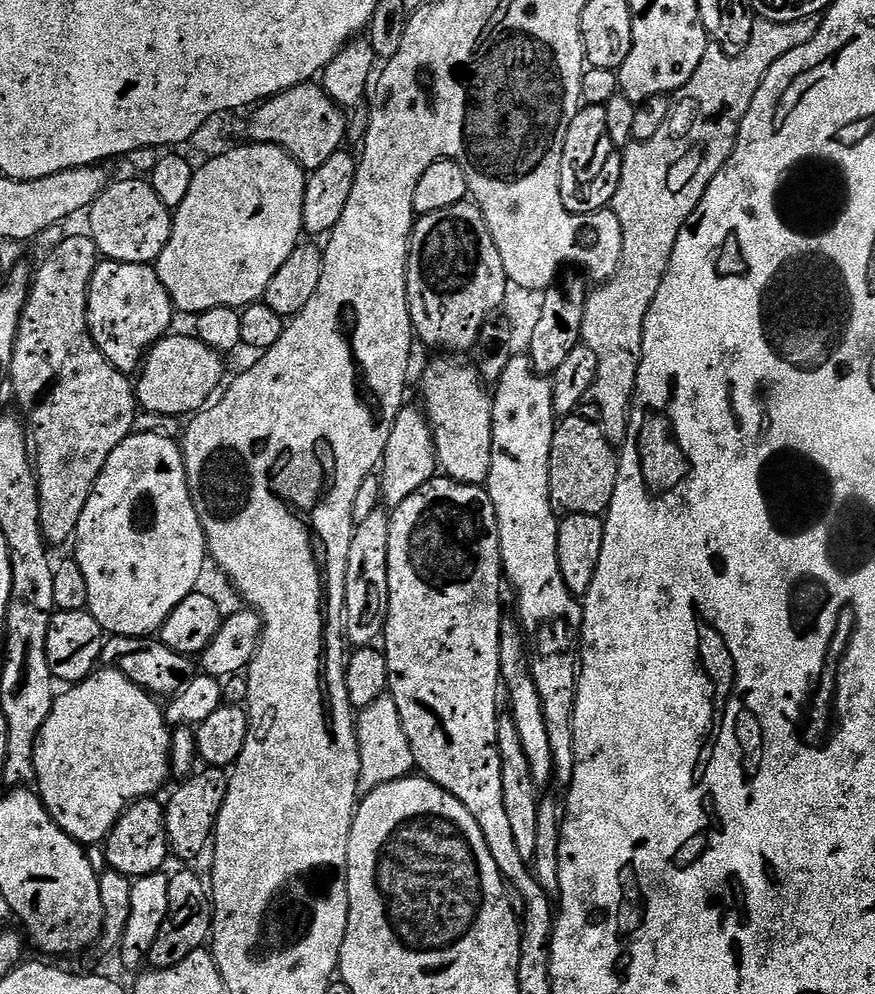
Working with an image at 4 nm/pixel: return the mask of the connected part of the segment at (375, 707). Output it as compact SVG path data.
M392 695L379 696L374 702L364 704L361 709L356 720L356 741L360 747L360 790L367 794L386 782L413 775L416 759L410 738L406 738L406 730L402 726L398 702Z

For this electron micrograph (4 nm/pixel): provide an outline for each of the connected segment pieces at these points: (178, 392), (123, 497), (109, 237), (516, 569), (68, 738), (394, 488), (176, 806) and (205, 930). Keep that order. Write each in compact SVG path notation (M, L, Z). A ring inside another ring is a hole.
M169 334L153 348L149 348L148 355L139 369L140 381L137 379L134 387L139 407L145 413L157 412L177 418L191 417L201 411L221 387L225 357L210 345L202 343L195 335L176 335Z
M137 431L135 434L127 436L123 442L110 454L106 466L100 472L100 477L96 480L96 485L92 488L90 498L86 502L86 510L82 510L82 518L76 527L74 545L76 553L74 559L81 567L86 576L86 585L89 587L89 600L87 610L101 624L105 633L112 636L129 636L148 638L151 634L159 633L160 627L170 618L174 606L182 602L191 592L197 591L200 575L204 572L204 559L208 556L209 541L204 534L204 521L201 509L194 499L193 489L188 482L188 471L184 465L184 454L181 445L171 436L159 436L153 432Z
M120 180L109 183L87 213L87 231L96 243L101 257L117 260L123 264L151 265L166 250L172 234L173 209L166 206L152 189L151 183L144 180Z
M513 355L502 370L502 378L494 385L492 397L492 461L486 487L494 502L500 535L500 560L509 585L516 587L516 600L520 603L521 621L535 622L550 614L558 614L574 603L572 592L562 578L558 566L558 530L560 520L550 494L550 450L556 433L558 415L552 397L552 380L536 371L527 355Z
M104 666L99 670L92 672L91 675L85 677L80 683L73 683L67 690L61 691L56 697L50 718L46 718L46 722L42 726L40 736L36 740L36 779L35 783L40 784L38 787L38 795L44 801L48 812L56 819L56 824L68 836L73 836L81 846L89 846L88 844L96 844L107 841L108 833L112 831L112 827L120 821L120 816L124 811L137 800L152 798L157 795L156 791L167 782L170 777L170 740L167 735L160 736L166 731L165 709L155 695L148 692L140 685L136 685L116 666Z
M405 406L400 409L398 418L390 430L390 442L386 442L382 471L379 473L380 494L383 503L392 510L406 502L406 498L410 498L414 490L433 480L438 472L436 436L428 423L427 415L419 407L416 408Z
M205 767L204 772L197 771L183 781L184 784L169 800L166 800L166 811L164 813L164 824L168 828L168 842L170 852L173 857L176 856L180 860L196 860L204 852L204 847L209 847L210 841L213 839L216 831L216 823L218 822L218 814L222 810L222 802L228 793L229 773L223 768Z
M180 872L169 879L170 906L168 917L162 927L154 946L150 950L147 963L152 968L169 968L178 966L190 954L201 951L209 943L212 934L212 913L214 905L209 885L196 872Z

